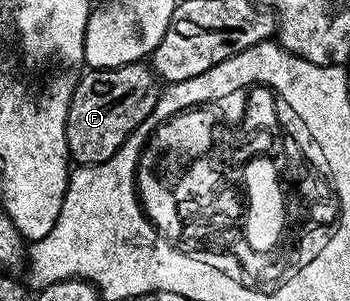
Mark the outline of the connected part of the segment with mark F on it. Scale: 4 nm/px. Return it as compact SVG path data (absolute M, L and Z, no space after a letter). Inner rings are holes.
M144 61L85 72L81 79L75 80L72 89L66 117L66 141L69 156L77 164L91 165L114 157L116 150L131 137L134 129L150 117L154 105L158 105L160 100L162 83Z

